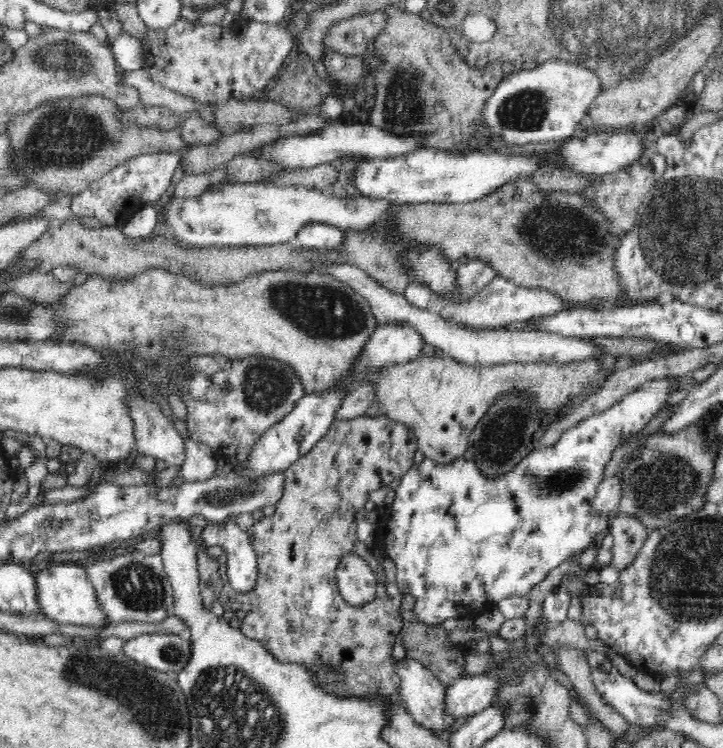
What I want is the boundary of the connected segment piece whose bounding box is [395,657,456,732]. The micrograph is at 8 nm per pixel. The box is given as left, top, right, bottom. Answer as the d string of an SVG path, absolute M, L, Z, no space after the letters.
M406 657L397 660L396 679L401 695L402 703L412 715L415 722L432 732L444 730L447 732L456 719L445 712L443 703L446 687L436 678L436 674L425 668L418 660L410 660Z

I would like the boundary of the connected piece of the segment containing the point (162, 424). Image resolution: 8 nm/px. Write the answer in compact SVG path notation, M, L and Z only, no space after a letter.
M134 394L128 400L128 407L133 417L137 452L164 460L168 466L181 468L188 454L167 412L150 398L138 398Z

